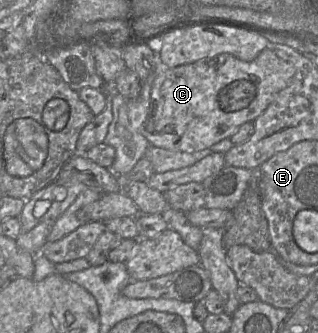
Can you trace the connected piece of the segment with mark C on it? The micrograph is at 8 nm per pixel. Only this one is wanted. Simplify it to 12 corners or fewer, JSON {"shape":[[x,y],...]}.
{"shape":[[263,49],[161,69],[142,135],[193,153],[292,81]]}

